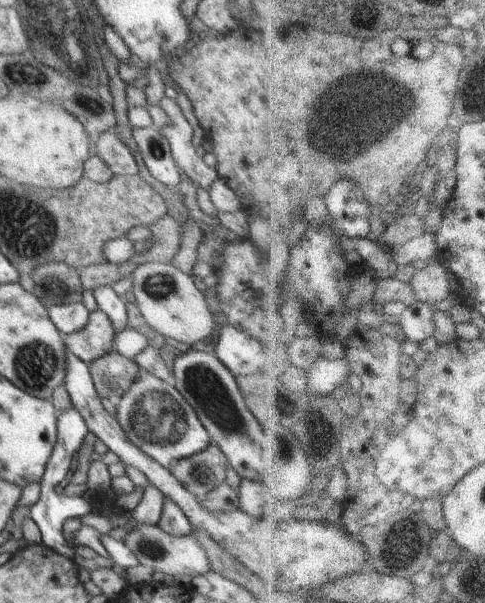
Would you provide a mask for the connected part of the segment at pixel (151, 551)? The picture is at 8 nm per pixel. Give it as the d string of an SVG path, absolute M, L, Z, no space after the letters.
M142 524L126 537L126 545L139 559L140 564L175 578L188 578L189 576L205 575L212 570L208 555L195 534L196 531L193 530L184 536L174 536L166 534L158 525Z

